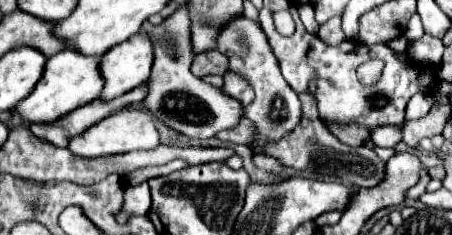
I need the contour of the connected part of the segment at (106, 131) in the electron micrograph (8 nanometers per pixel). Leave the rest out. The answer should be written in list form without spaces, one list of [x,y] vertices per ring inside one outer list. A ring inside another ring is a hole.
[[[120,110],[92,124],[82,134],[74,136],[68,144],[68,150],[80,158],[100,158],[100,156],[114,156],[132,150],[154,150],[156,146],[158,146],[158,132],[154,128],[152,118],[138,110]]]

